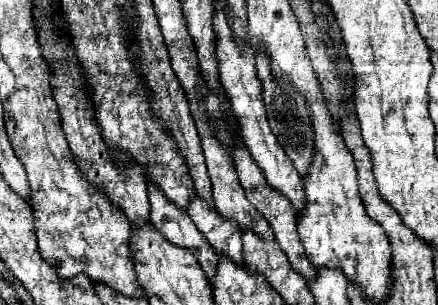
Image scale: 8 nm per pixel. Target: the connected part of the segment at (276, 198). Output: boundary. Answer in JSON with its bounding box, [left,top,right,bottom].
[233,143,315,281]

